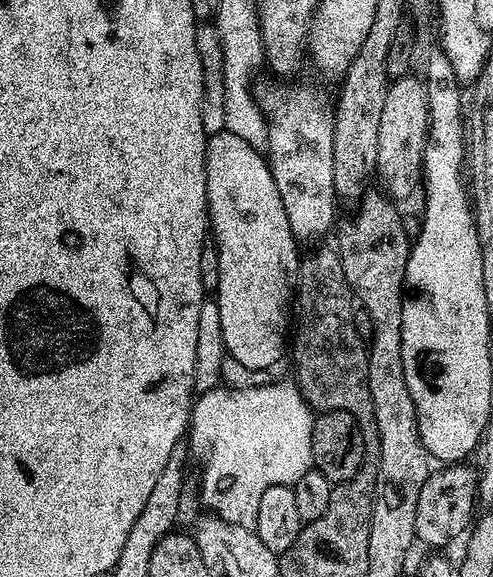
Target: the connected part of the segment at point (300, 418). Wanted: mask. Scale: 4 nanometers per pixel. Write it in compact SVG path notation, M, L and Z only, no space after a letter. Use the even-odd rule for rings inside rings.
M290 378L278 380L275 384L258 384L255 388L219 386L199 396L190 410L188 448L193 455L195 452L202 456L207 452L206 465L200 470L201 503L224 522L253 528L256 522L254 508L260 510L258 492L264 494L268 486L292 486L302 475L311 471L311 461L304 458L304 453L312 450L315 419L315 413L302 397L298 385Z

